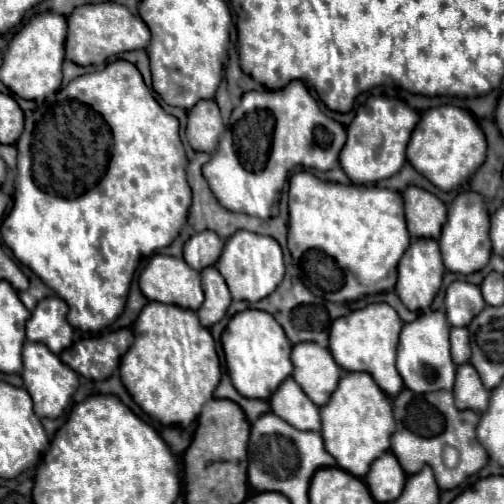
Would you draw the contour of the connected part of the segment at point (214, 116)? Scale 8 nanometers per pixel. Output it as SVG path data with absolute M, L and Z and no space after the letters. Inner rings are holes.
M199 100L187 112L187 140L193 150L213 152L217 148L219 136L223 134L221 112L215 100Z

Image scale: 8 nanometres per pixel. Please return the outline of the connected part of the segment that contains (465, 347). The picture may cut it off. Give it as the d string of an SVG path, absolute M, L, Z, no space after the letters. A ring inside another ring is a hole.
M467 327L451 328L451 356L457 366L469 362L471 348L469 348L469 332L467 332Z

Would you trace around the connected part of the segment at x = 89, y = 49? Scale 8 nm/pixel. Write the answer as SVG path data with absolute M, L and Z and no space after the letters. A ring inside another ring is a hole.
M99 2L99 4L85 4L73 10L67 18L67 58L79 66L89 64L103 64L107 58L117 56L127 50L139 50L149 44L149 28L143 20L131 14L125 6L117 2Z

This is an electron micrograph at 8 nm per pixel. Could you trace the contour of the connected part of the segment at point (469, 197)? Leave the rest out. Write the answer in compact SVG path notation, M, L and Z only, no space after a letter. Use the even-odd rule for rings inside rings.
M461 192L455 196L449 206L447 222L443 224L443 232L439 238L441 256L447 270L457 274L473 274L481 270L491 256L491 240L489 240L489 214L485 210L485 198L479 192Z

